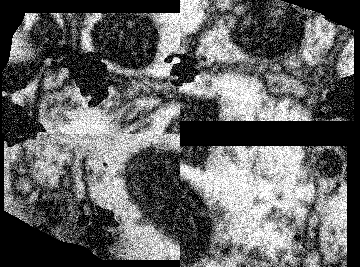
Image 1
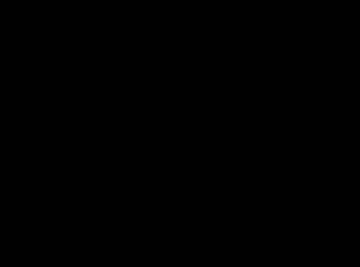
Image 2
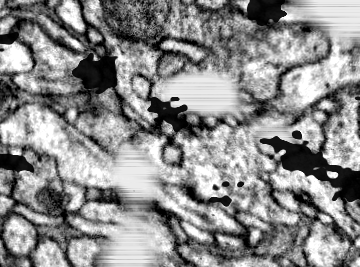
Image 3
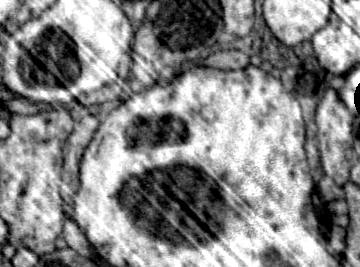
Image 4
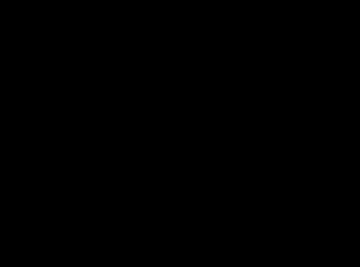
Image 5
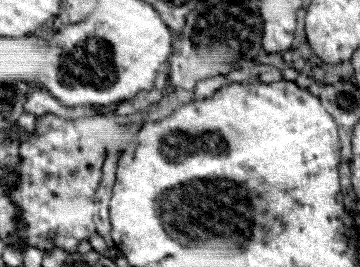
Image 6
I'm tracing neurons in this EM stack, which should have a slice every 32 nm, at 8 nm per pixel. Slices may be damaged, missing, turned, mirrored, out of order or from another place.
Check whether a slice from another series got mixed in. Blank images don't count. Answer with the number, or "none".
3

